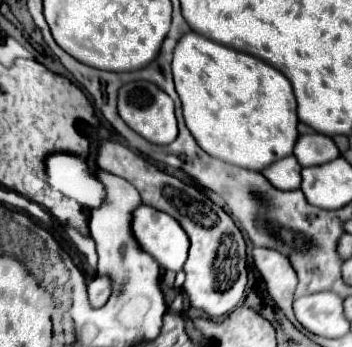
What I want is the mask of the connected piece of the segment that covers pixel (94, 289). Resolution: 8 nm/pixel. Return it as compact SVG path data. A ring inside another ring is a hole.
M95 276L89 282L89 302L93 308L101 308L107 304L107 300L111 298L113 292L113 282L107 276Z

